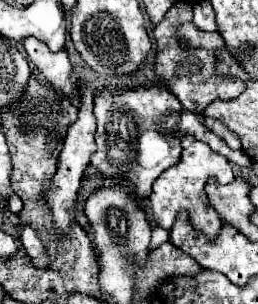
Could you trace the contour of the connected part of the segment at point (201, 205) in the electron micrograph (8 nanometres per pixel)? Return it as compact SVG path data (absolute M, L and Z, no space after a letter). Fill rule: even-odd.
M184 136L182 138L182 158L176 166L168 168L166 172L162 172L162 176L158 176L158 180L152 186L152 194L150 194L150 202L152 202L152 214L158 226L170 230L178 212L186 210L190 214L192 224L202 230L208 238L218 236L220 228L222 228L222 220L216 214L216 210L212 208L204 186L208 178L216 178L220 184L228 184L230 180L234 180L234 172L230 162L224 156L218 156L218 152L214 152L208 144L196 140L194 136Z

